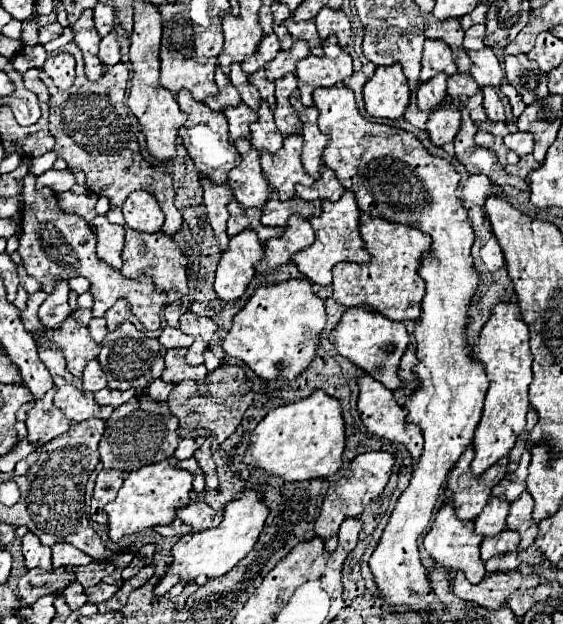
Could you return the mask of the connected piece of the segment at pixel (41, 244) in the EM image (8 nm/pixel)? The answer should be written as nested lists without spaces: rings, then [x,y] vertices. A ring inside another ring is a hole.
[[[31,173],[23,179],[21,201],[23,201],[23,211],[21,211],[21,235],[19,235],[17,251],[29,275],[39,279],[43,285],[45,281],[49,281],[49,289],[45,287],[47,293],[55,289],[57,281],[69,281],[71,277],[81,275],[89,279],[93,287],[93,297],[95,297],[92,307],[93,317],[103,317],[119,297],[125,297],[133,305],[133,313],[139,317],[141,325],[147,331],[159,329],[159,313],[167,305],[167,293],[159,289],[149,275],[123,279],[123,275],[117,269],[103,263],[95,253],[97,237],[93,229],[87,225],[87,221],[83,221],[79,215],[61,211],[57,205],[55,193],[49,187],[37,189],[37,177]],[[85,237],[87,237],[87,243],[81,245],[81,239]]]

